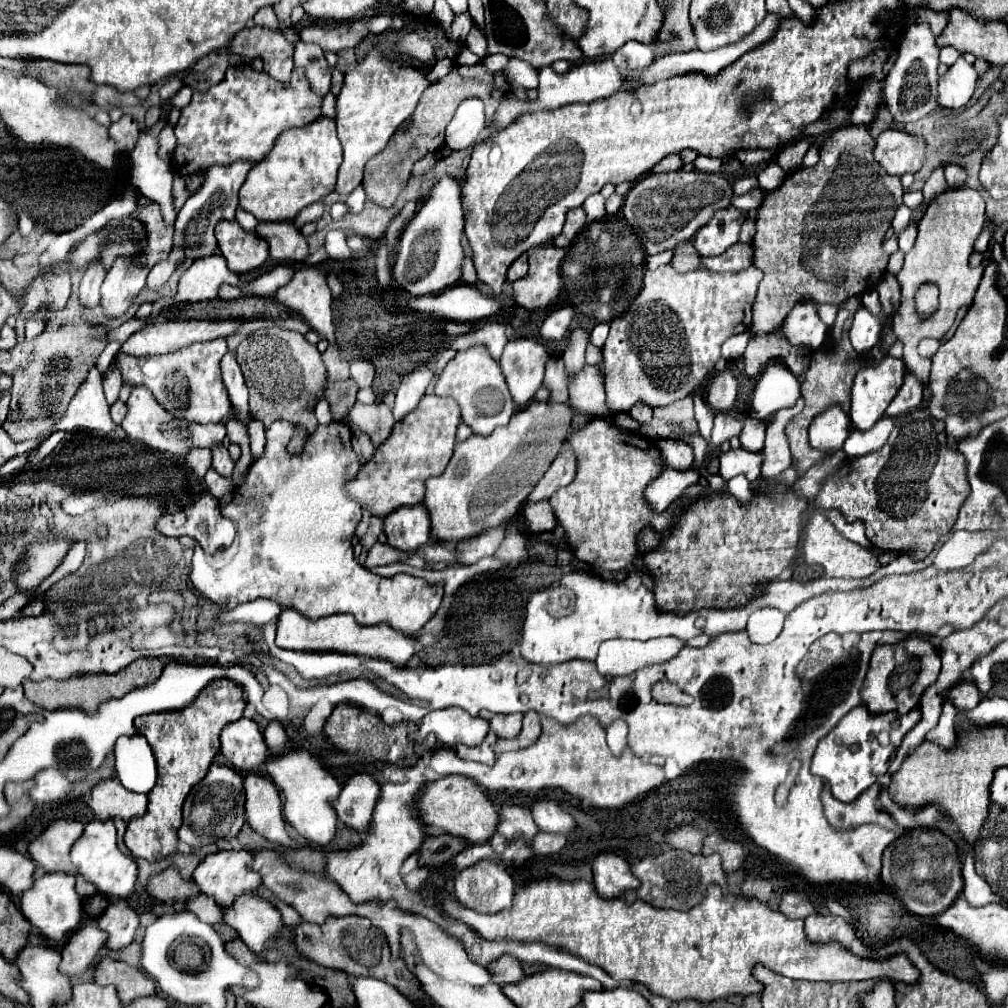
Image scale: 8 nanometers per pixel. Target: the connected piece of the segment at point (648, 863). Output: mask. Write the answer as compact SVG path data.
M668 849L666 853L654 857L648 855L640 861L632 863L632 873L640 879L640 887L638 891L626 891L624 899L628 903L634 903L636 899L642 899L654 907L660 909L678 909L678 911L688 911L694 905L698 905L704 895L706 895L706 887L710 883L720 885L726 891L726 873L722 871L720 865L720 857L718 853L712 855L690 855L686 851L676 851L676 849Z

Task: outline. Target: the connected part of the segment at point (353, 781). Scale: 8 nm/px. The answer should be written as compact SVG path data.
M356 773L348 777L340 795L334 801L338 819L356 831L364 831L370 823L378 793L380 785L368 773Z

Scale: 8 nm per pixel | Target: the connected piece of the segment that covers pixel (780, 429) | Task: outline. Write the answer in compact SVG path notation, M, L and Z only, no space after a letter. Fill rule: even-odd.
M780 409L774 415L772 425L768 427L768 435L766 435L766 445L764 445L764 467L762 467L762 475L764 477L774 477L778 473L782 473L784 469L788 469L788 439L784 433L786 423L796 415L796 411L790 409Z

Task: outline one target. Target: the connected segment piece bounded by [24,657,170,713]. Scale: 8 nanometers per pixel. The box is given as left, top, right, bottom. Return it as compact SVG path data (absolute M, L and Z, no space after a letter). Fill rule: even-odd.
M142 657L114 675L110 675L110 673L86 673L86 675L76 675L68 681L44 679L38 683L38 681L26 679L24 681L24 695L28 701L32 701L38 707L44 707L48 711L54 711L60 707L80 707L80 709L86 709L86 713L94 713L94 709L98 709L98 705L102 701L124 697L130 689L138 689L138 687L154 683L160 677L160 673L168 661L170 661L168 657Z

